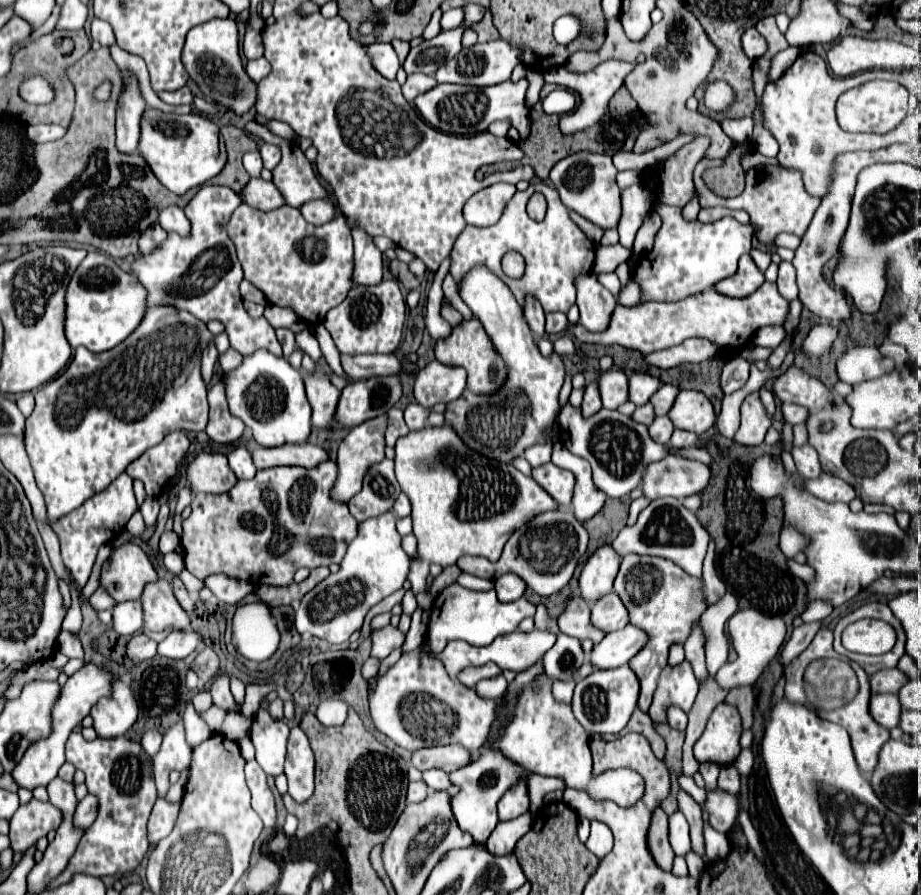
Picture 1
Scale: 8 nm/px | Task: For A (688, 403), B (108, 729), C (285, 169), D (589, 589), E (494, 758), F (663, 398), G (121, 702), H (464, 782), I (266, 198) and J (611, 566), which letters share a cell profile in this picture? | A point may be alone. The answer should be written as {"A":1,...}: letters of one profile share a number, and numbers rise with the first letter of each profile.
{"A":1,"B":2,"C":3,"D":4,"E":5,"F":6,"G":2,"H":5,"I":7,"J":4}

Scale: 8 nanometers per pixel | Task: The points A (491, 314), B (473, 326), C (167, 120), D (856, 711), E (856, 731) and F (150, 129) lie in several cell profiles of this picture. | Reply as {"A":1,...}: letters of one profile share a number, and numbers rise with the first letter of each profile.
{"A":1,"B":2,"C":3,"D":4,"E":4,"F":3}

